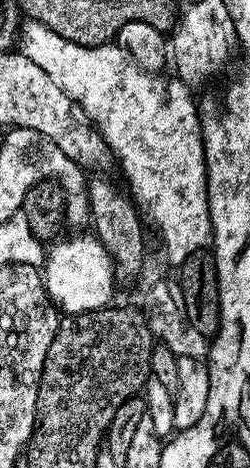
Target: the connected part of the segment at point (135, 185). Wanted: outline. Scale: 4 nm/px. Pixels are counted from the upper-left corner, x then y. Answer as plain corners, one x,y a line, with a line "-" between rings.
26,21
20,27
19,33
19,50
25,56
32,60
33,64
39,68
49,72
49,76
53,76
53,84
57,84
57,88
61,88
75,101
85,112
85,116
89,116
89,120
95,125
100,136
107,141
107,147
111,149
112,155
117,159
117,166
123,169
123,174
127,177
127,182
131,185
129,189
130,197
133,199
140,215
149,223
153,229
159,233
159,242
163,245
163,250
172,258
175,264
185,262
192,257
202,246
210,247
211,241
211,217
209,216
209,204
207,203
207,165
205,164
205,152
203,151
203,137
201,136
201,128
199,127
199,107
197,98
192,87
186,82
181,81
177,76
171,78
162,78
164,75
159,72
148,72
140,70
134,62
128,58
123,47
118,44
108,44
105,46
78,46
72,42
67,42
64,37
58,36
51,29
47,28
40,22

